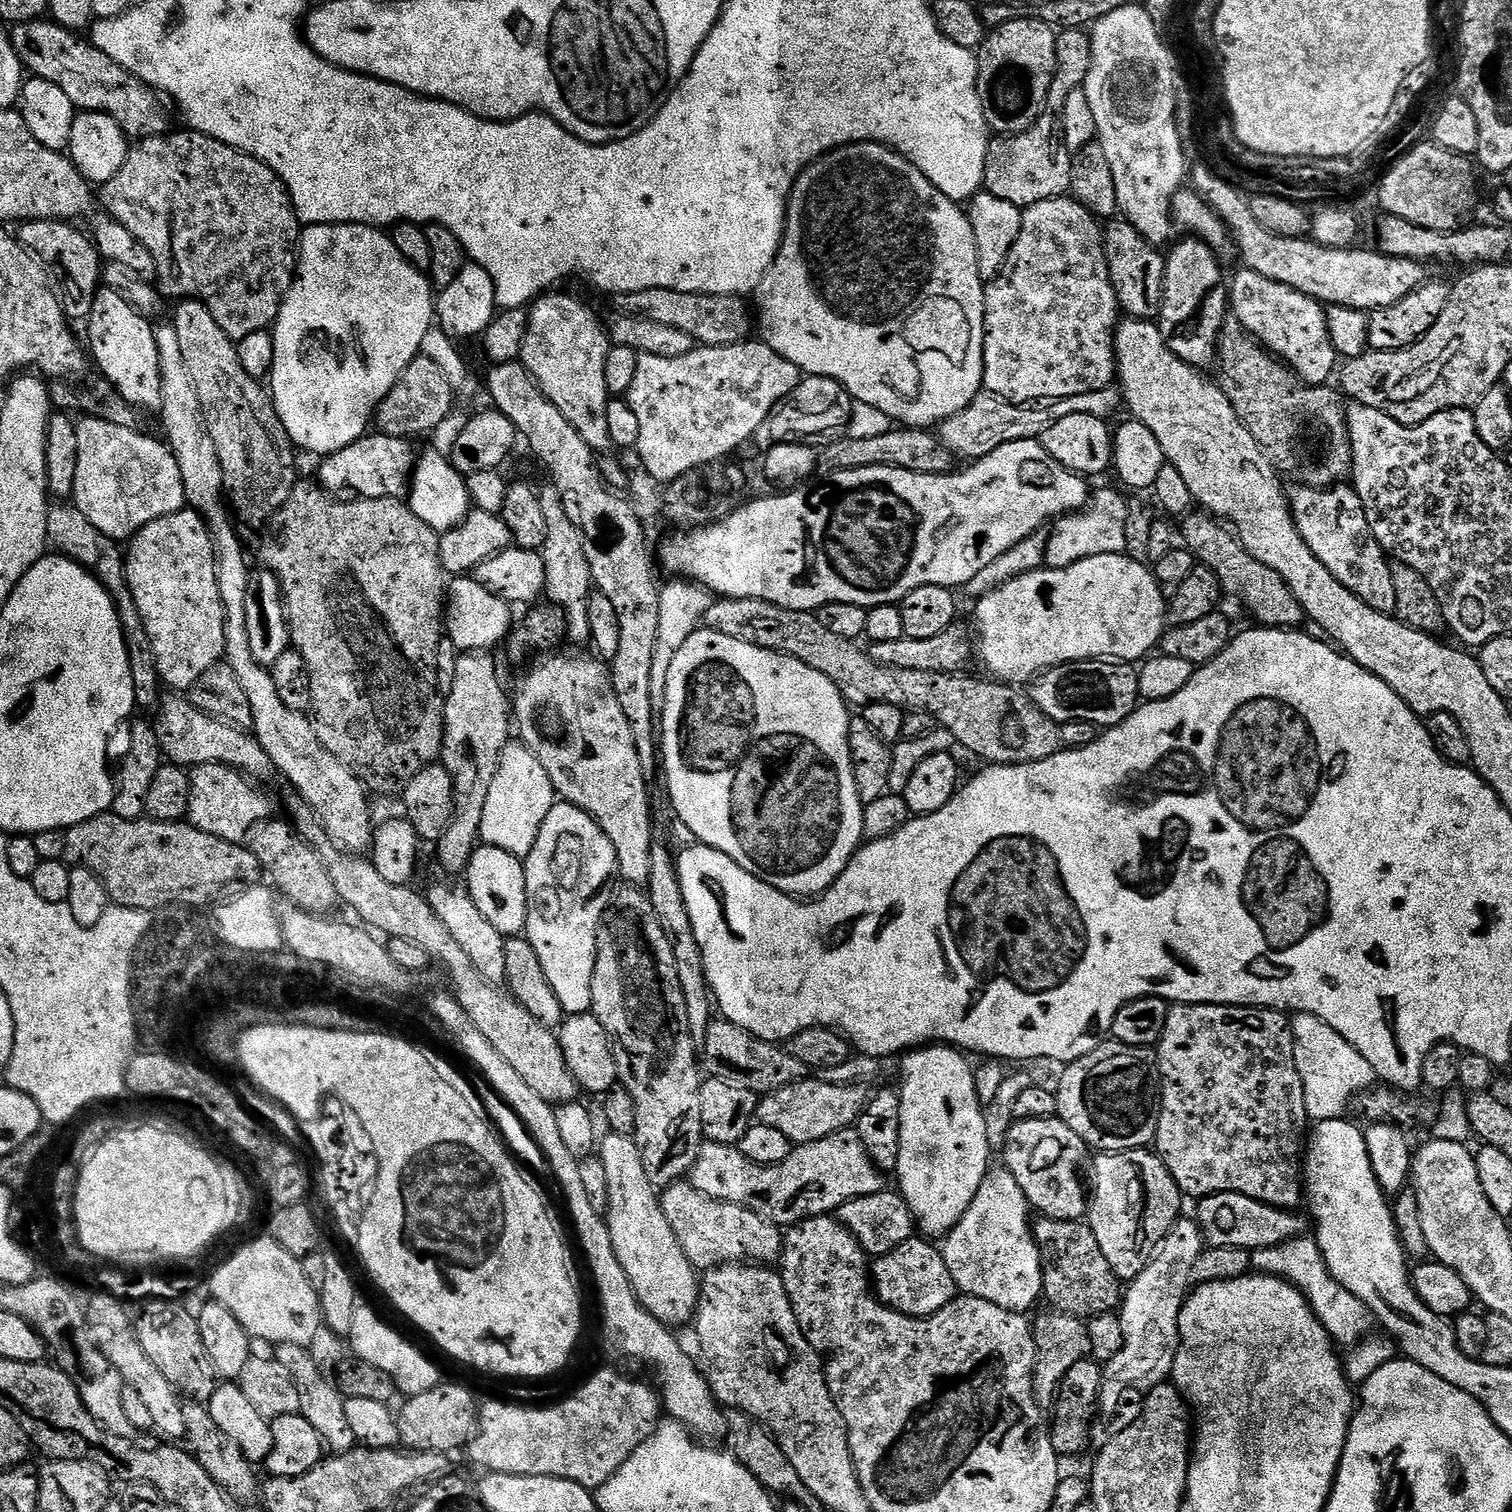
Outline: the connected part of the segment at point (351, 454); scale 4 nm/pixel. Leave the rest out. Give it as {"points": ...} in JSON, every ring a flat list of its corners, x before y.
{"points":[[365,434,337,452,319,461,319,483,329,493,349,493,369,500,370,498,390,498,404,500,412,487,412,473,416,467,418,452,412,449,413,441,402,436,386,436,383,434]]}

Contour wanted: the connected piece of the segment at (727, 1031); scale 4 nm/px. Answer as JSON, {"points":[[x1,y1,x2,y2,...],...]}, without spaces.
{"points":[[723,1018,711,1021,702,1041,702,1064,708,1076,716,1076,731,1084,742,1086,757,1094,777,1092,786,1086,809,1079,810,1069,806,1062,794,1058,783,1047,771,1040,763,1040]]}

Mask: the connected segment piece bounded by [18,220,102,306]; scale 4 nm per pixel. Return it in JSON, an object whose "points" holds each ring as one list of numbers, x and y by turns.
{"points":[[33,220,19,225,18,239,41,261,49,265,61,264,68,275,68,296,76,304,91,305,102,280,102,257,87,235,79,232,77,225,62,220]]}

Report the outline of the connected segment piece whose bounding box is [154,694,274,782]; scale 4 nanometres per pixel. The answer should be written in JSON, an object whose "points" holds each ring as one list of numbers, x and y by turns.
{"points":[[178,694,168,695,161,699,158,710,160,716,154,725,154,731,159,739,161,753,171,763,187,768,222,763,260,782,264,782,268,775,273,775,272,760,255,735,198,710,187,697]]}

